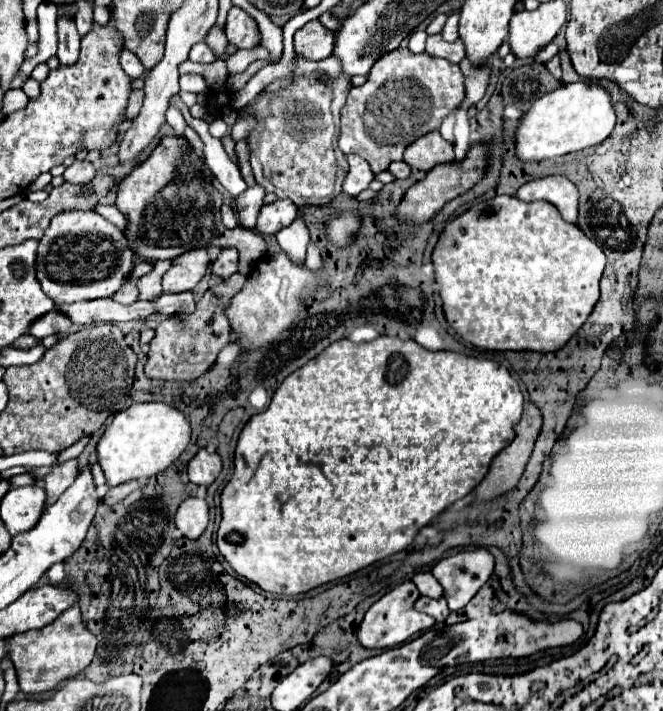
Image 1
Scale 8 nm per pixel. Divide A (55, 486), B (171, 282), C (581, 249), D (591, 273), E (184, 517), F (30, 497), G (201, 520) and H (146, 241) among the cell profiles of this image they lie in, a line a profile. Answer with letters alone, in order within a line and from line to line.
A
B
C D
E G
F
H

